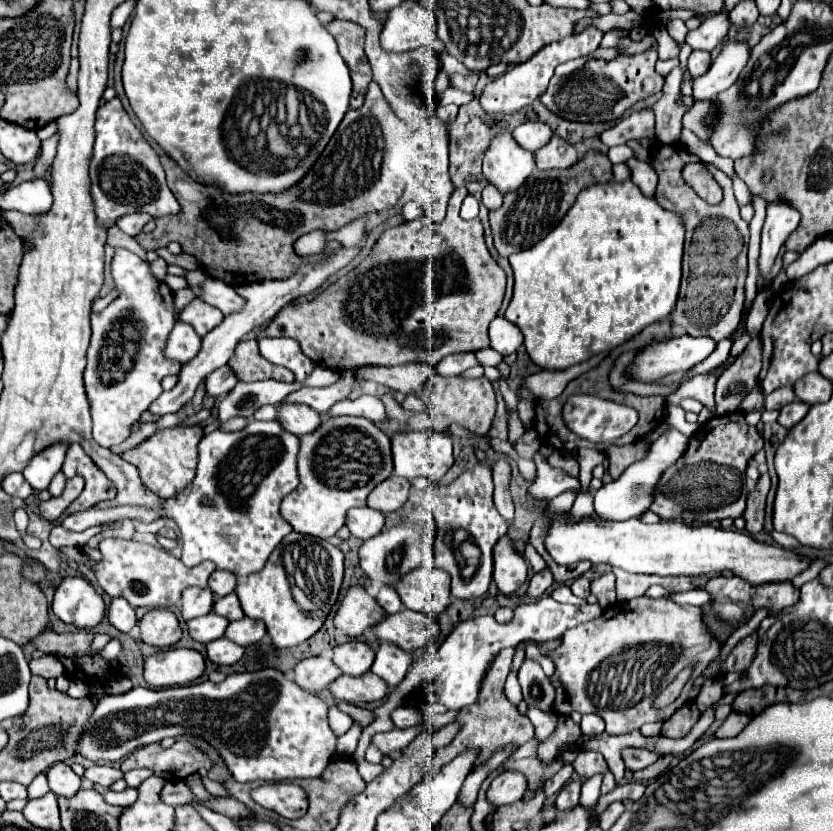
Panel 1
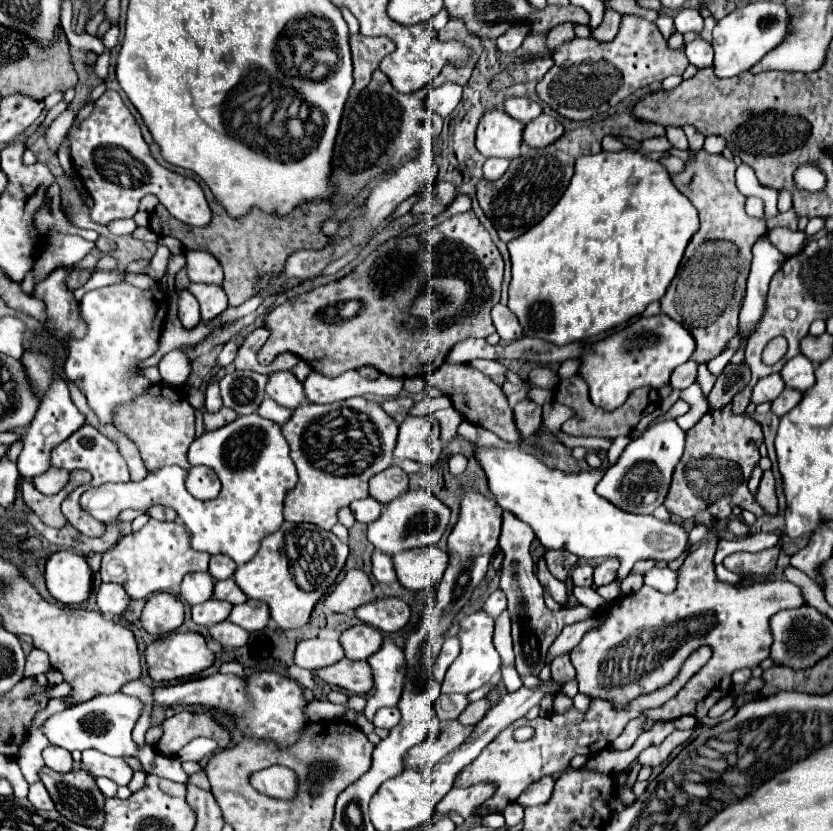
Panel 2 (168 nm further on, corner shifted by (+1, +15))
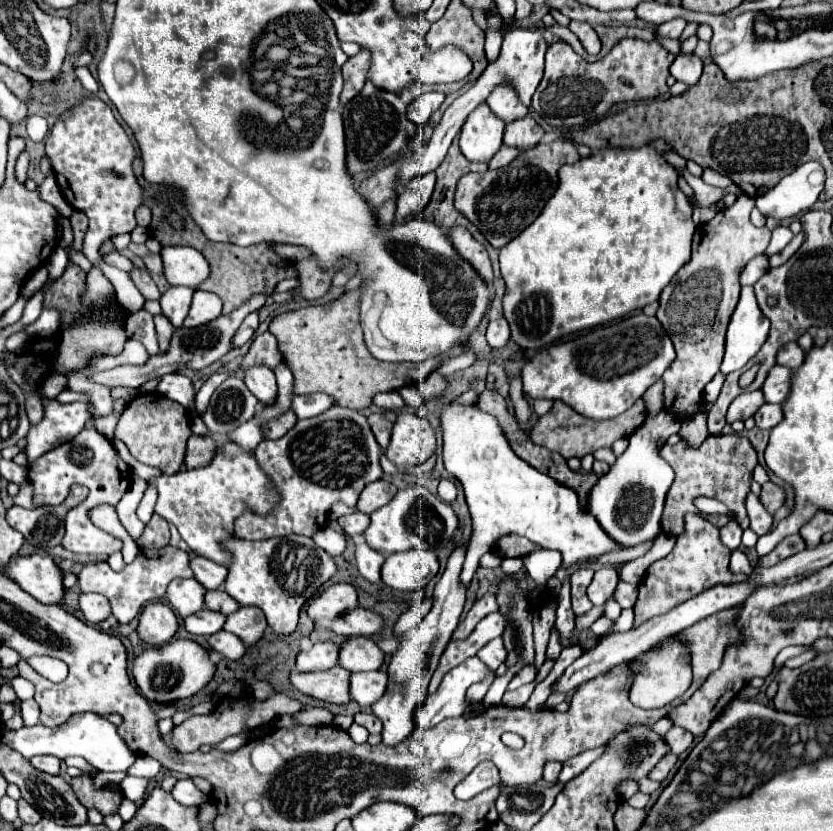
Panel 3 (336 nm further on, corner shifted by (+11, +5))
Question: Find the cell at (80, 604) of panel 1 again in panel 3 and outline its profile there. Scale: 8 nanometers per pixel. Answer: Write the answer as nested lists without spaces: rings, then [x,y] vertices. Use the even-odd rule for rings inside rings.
[[[16,556],[6,564],[4,574],[42,604],[56,604],[64,598],[62,570],[50,556]]]

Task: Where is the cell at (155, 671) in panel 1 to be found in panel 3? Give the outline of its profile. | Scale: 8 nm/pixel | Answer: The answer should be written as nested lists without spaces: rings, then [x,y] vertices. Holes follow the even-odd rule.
[[[172,640],[160,648],[144,650],[140,656],[136,656],[132,666],[132,676],[142,696],[158,704],[170,704],[176,700],[192,698],[214,678],[214,672],[216,666],[210,662],[208,650],[204,650],[192,640]]]

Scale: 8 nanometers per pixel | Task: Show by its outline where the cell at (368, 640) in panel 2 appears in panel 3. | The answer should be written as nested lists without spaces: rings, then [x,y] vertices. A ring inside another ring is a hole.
[[[350,638],[340,648],[340,666],[350,672],[378,670],[384,662],[384,652],[370,638]]]

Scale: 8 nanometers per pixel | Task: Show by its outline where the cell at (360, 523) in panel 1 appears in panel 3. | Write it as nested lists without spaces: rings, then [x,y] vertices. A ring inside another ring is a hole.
[[[354,512],[354,514],[348,514],[348,516],[342,516],[338,520],[340,528],[348,534],[348,536],[356,536],[356,534],[362,534],[368,524],[370,524],[370,516],[368,514],[362,514],[362,512]]]

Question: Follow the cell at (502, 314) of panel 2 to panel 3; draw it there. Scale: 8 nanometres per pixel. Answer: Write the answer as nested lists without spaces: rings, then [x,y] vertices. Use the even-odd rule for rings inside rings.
[[[506,318],[490,320],[486,338],[488,338],[488,344],[490,344],[492,348],[502,348],[502,346],[506,346],[506,342],[508,342],[508,338],[510,338],[510,326],[508,326]]]

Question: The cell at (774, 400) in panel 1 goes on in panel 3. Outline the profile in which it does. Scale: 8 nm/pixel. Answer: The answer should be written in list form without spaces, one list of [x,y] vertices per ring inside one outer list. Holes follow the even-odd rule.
[[[760,390],[756,392],[744,392],[740,394],[728,408],[726,414],[726,422],[732,424],[734,420],[746,420],[750,416],[754,416],[754,412],[764,404],[764,396]]]

